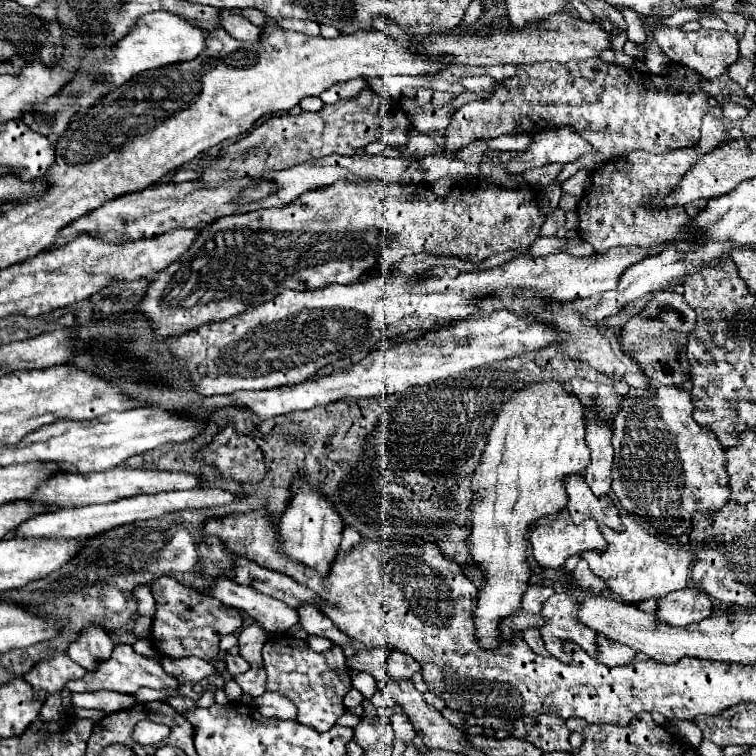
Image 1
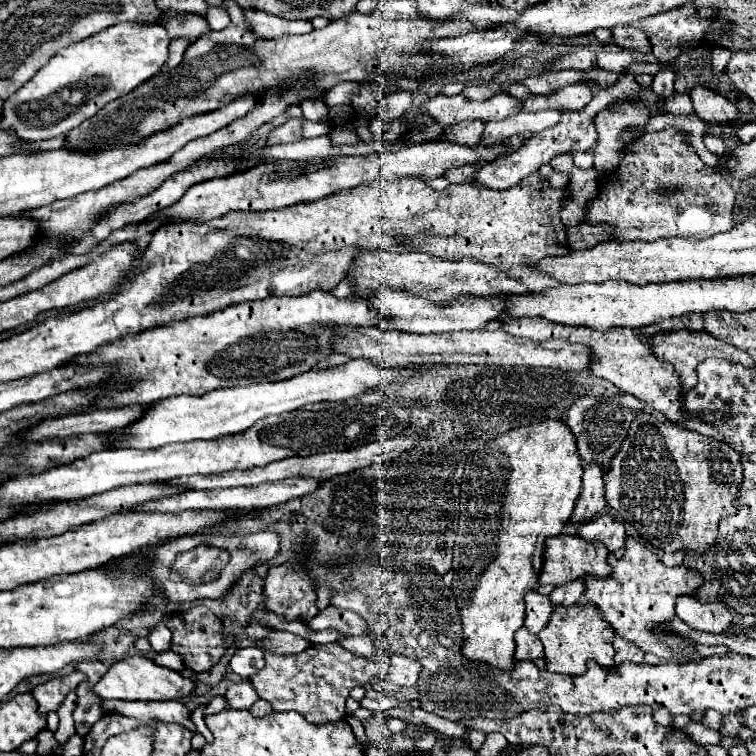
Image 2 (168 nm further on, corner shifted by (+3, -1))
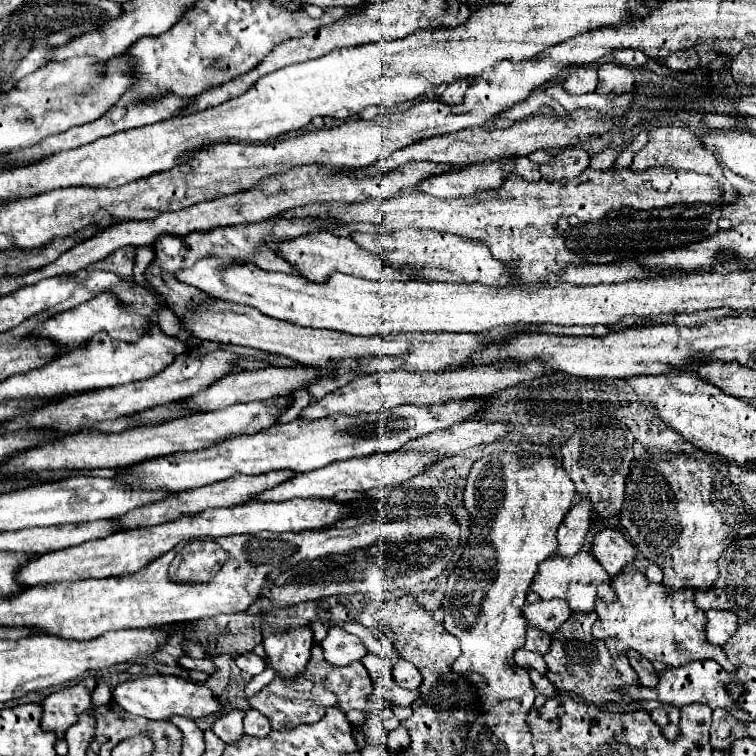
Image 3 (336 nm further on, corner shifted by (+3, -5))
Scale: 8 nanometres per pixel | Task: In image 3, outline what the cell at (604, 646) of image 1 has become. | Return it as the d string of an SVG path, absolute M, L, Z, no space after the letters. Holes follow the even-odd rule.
M627 650L627 658L629 658L629 664L633 666L633 670L637 672L641 686L653 687L658 684L657 672L653 670L651 662L643 654L639 654L637 650Z

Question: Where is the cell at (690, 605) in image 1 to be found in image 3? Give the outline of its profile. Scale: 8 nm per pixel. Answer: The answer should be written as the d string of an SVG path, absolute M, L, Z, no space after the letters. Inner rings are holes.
M707 610L705 634L711 644L723 646L737 630L737 616L729 610Z

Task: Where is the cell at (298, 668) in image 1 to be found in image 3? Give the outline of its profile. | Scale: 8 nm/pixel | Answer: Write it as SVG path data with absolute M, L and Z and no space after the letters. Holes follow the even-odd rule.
M315 644L311 648L311 658L307 662L307 668L301 672L301 676L295 678L283 678L275 676L271 684L263 686L261 692L255 696L249 696L247 702L251 708L259 710L271 720L273 730L283 728L295 728L299 724L313 724L323 718L323 712L331 706L337 706L341 712L349 710L385 710L393 709L394 705L383 699L370 701L367 696L373 692L373 680L369 670L361 664L349 664L349 666L333 666L323 658L323 648Z

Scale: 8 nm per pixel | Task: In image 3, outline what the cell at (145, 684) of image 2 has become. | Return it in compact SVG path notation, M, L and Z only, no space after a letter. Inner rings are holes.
M145 674L139 678L125 680L113 690L111 696L113 702L119 704L125 712L133 716L145 716L149 720L167 720L171 714L181 714L195 720L213 714L221 708L219 700L205 684L197 684L179 676L165 676L165 674Z

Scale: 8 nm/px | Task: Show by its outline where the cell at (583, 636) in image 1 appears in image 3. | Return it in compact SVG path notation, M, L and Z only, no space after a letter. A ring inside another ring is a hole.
M573 612L567 622L551 636L551 648L547 652L545 662L547 662L547 678L553 682L555 688L559 690L571 690L585 700L593 702L595 706L605 706L605 704L615 704L615 712L625 710L625 706L631 702L629 696L619 696L615 692L617 686L623 684L637 684L637 674L629 666L629 660L625 654L613 656L603 642L595 640L591 634L591 626L595 624L597 616L595 612Z

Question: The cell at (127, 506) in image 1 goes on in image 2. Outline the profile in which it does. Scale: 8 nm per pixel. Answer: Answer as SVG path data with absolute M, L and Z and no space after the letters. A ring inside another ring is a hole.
M287 478L281 482L267 482L267 484L257 484L257 486L241 486L241 488L225 488L225 490L189 490L181 492L177 496L153 500L147 504L141 504L135 508L135 512L183 512L183 510L261 510L261 508L271 508L285 504L293 498L301 498L309 492L313 492L317 486L321 486L323 480L305 480L305 478Z

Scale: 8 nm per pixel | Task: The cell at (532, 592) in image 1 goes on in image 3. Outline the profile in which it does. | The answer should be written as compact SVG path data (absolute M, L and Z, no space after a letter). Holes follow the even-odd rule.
M533 626L527 628L527 642L525 642L527 650L545 654L549 650L549 644L551 644L551 636L547 632L543 632L539 628L533 628Z

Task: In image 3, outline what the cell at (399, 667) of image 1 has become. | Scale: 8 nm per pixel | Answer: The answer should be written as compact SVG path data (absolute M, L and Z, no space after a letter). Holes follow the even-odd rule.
M397 660L397 664L393 666L393 680L395 680L395 684L399 684L403 688L415 690L415 688L419 688L419 684L421 684L423 678L421 678L419 670L411 662Z

